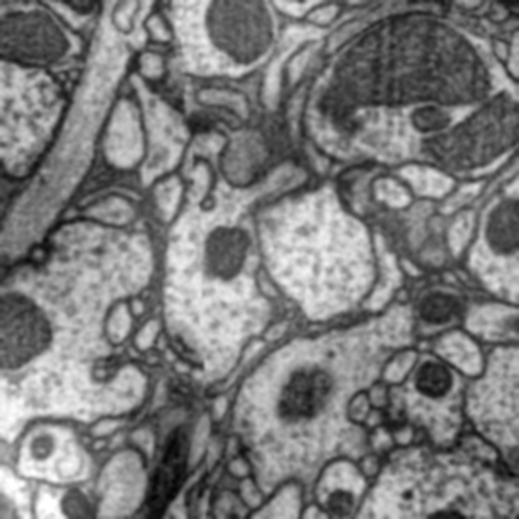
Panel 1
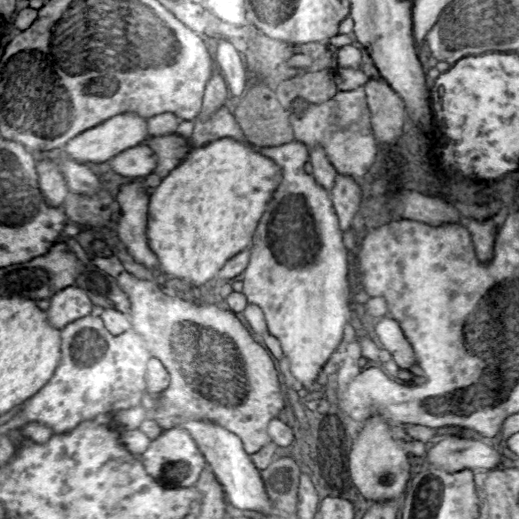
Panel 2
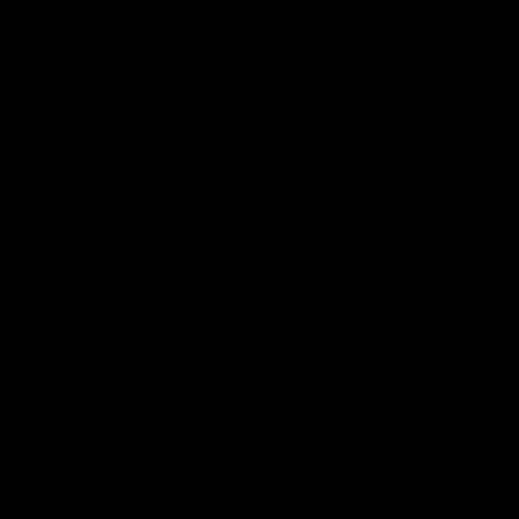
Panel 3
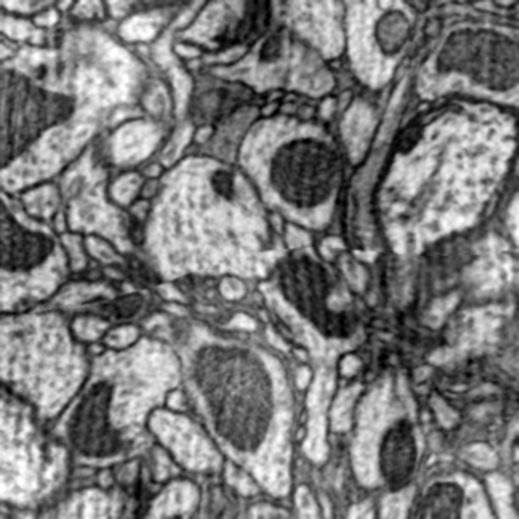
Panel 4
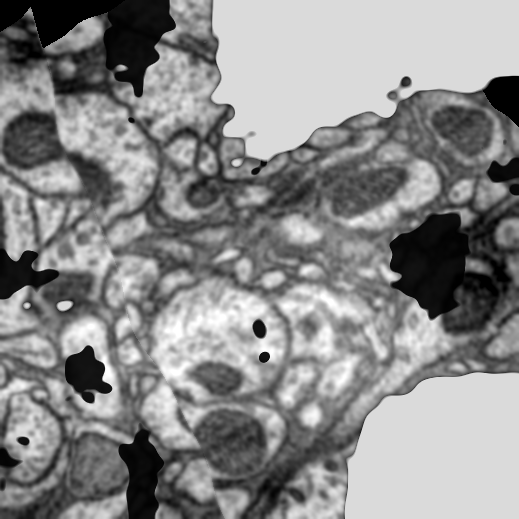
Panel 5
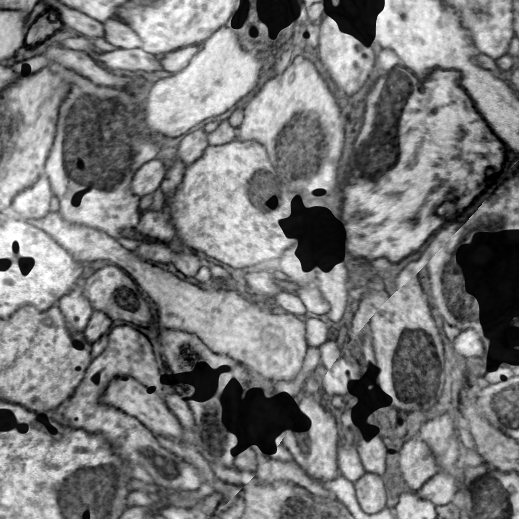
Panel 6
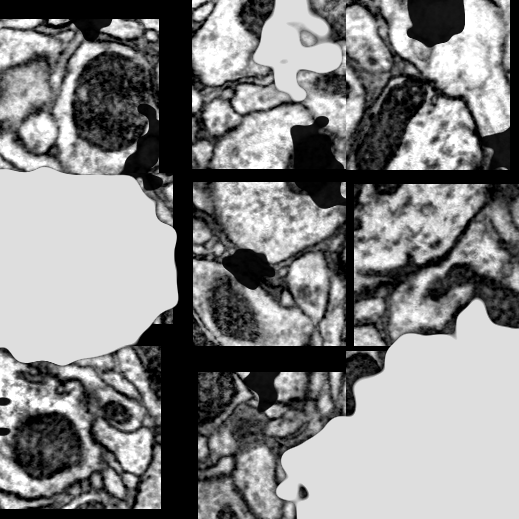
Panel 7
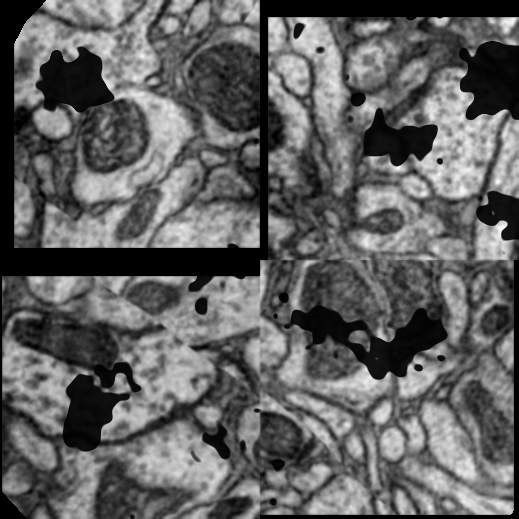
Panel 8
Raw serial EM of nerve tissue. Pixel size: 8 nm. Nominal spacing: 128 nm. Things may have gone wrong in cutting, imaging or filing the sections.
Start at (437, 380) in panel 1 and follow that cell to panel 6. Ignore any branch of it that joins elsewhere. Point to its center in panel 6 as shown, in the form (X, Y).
(130, 353)

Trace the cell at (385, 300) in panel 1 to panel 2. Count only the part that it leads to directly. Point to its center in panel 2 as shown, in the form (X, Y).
(132, 231)

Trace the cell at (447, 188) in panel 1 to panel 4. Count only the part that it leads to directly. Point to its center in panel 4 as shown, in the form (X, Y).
(135, 142)

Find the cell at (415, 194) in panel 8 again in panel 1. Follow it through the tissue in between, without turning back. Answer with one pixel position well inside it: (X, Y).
(393, 373)

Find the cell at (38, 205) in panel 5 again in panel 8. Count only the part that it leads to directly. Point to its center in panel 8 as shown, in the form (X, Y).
(296, 72)

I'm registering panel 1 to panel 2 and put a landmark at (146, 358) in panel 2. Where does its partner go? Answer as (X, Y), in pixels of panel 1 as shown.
(371, 391)

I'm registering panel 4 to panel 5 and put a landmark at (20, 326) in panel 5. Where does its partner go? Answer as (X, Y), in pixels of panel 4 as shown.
(104, 91)

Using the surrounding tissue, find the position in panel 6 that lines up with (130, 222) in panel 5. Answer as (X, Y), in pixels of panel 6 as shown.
(75, 256)

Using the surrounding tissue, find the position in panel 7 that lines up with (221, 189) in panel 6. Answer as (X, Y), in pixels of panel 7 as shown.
(248, 158)

